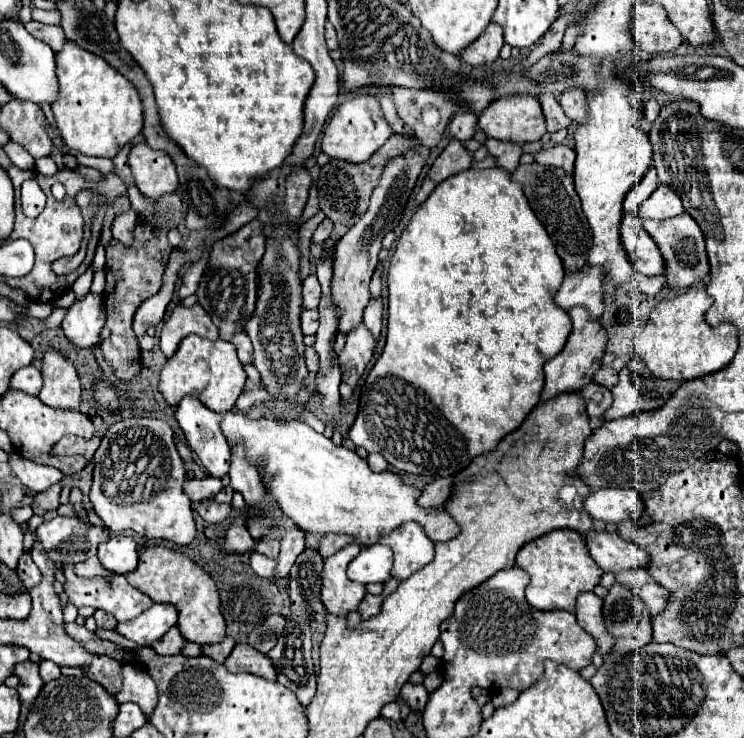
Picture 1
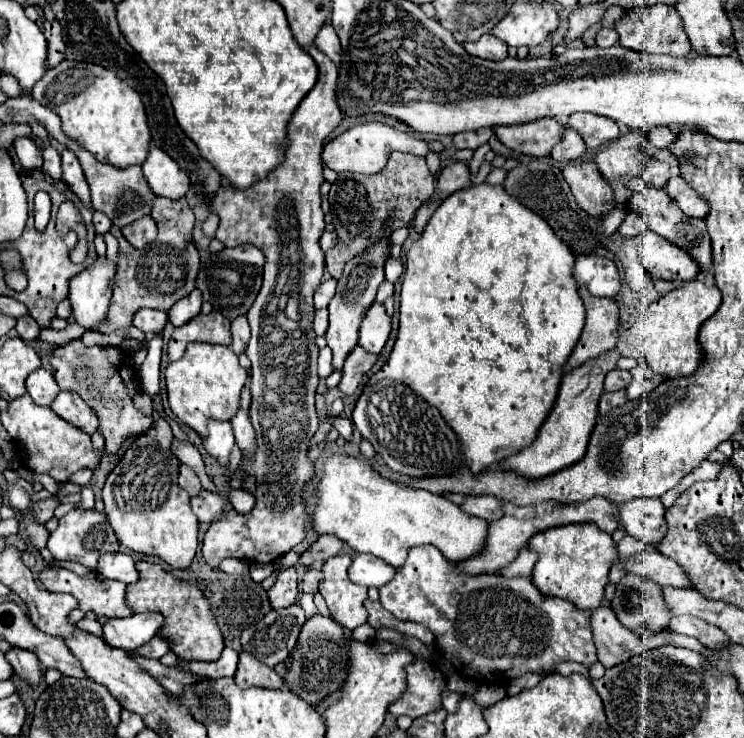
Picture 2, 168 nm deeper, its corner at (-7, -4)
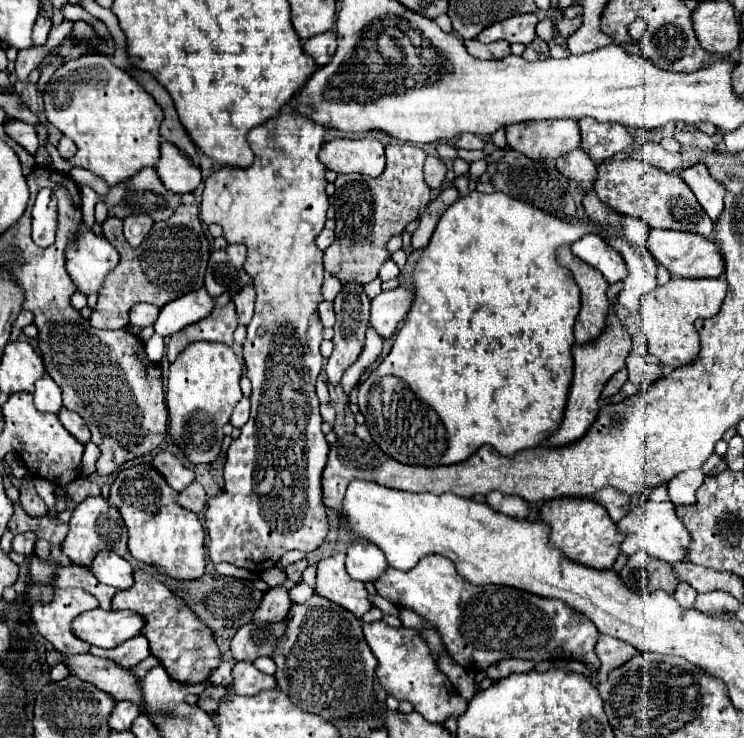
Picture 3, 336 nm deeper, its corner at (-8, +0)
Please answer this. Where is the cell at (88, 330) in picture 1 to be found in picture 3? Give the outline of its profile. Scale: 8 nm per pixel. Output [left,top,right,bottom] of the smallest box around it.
[65,222,117,292]

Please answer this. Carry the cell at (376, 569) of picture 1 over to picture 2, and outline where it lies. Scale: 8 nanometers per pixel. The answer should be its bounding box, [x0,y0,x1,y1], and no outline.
[348,554,396,588]

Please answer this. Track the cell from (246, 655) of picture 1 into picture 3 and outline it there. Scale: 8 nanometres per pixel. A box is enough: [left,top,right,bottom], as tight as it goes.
[233,662,277,696]

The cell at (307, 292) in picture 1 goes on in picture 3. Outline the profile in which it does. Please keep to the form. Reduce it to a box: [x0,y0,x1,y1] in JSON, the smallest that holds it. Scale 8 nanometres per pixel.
[323,278,343,300]

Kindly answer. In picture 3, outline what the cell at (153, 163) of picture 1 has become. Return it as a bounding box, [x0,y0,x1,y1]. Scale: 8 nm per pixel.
[155,142,201,194]

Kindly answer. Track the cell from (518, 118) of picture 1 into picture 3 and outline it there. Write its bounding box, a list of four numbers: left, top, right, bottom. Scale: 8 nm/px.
[505,120,581,160]

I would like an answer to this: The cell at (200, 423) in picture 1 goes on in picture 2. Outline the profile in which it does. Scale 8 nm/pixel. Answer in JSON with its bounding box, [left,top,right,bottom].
[202,420,234,466]

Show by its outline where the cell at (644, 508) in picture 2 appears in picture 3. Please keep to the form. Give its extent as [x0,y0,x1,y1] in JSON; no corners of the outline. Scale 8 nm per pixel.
[637,484,691,562]

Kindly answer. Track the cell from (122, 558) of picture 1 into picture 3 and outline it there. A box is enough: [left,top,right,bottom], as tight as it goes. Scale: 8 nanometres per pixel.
[89,550,133,590]

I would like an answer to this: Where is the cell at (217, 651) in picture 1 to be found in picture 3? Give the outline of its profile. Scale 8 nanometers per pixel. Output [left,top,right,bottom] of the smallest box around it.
[209,662,233,686]

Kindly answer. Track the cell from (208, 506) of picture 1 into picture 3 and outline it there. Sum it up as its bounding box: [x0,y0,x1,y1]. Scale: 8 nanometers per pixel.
[175,482,207,514]

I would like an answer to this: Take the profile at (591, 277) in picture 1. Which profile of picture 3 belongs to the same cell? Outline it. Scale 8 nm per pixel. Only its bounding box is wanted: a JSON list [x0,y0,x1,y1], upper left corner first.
[571,234,627,284]

